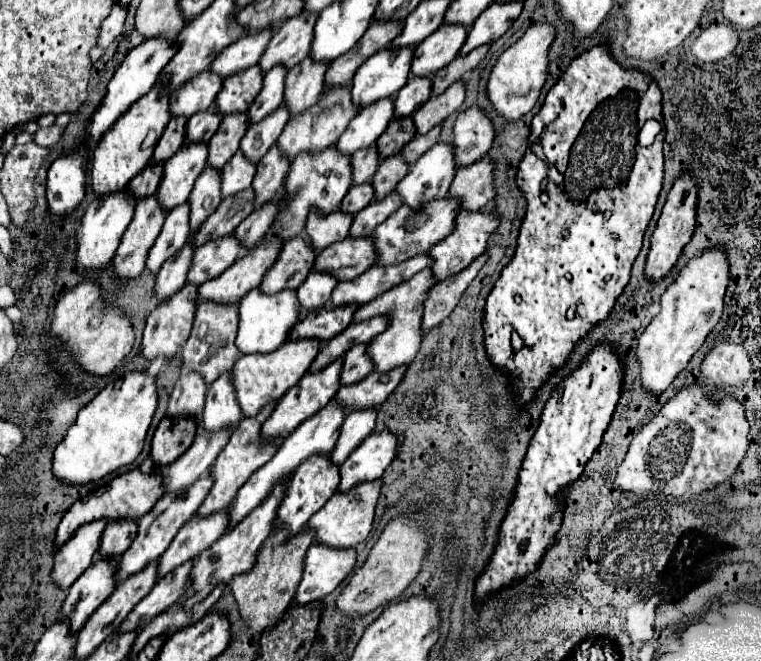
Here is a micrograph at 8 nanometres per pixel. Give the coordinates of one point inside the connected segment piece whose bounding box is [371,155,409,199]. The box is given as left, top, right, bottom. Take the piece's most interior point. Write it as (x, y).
(391, 171)

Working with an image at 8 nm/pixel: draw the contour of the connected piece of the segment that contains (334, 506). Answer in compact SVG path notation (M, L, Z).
M381 479L373 481L373 483L361 483L357 485L353 491L349 493L335 493L305 525L307 531L315 533L315 541L333 549L349 549L355 547L359 543L363 543L371 531L371 523L373 523L373 511L375 511L375 503L379 497L379 489L381 489Z

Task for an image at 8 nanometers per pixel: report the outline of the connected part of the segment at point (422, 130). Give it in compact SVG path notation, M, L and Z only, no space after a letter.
M453 83L445 93L441 93L439 97L431 97L421 109L417 109L417 113L413 115L413 125L415 131L419 135L425 135L427 131L431 131L435 125L441 125L453 111L457 111L461 107L465 99L465 85Z

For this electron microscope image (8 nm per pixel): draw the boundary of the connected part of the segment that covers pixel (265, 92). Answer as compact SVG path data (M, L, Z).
M273 67L273 71L269 71L269 75L263 77L263 89L259 91L257 99L247 111L249 125L259 123L261 119L271 115L281 105L283 81L285 81L285 71L281 71L281 67Z

